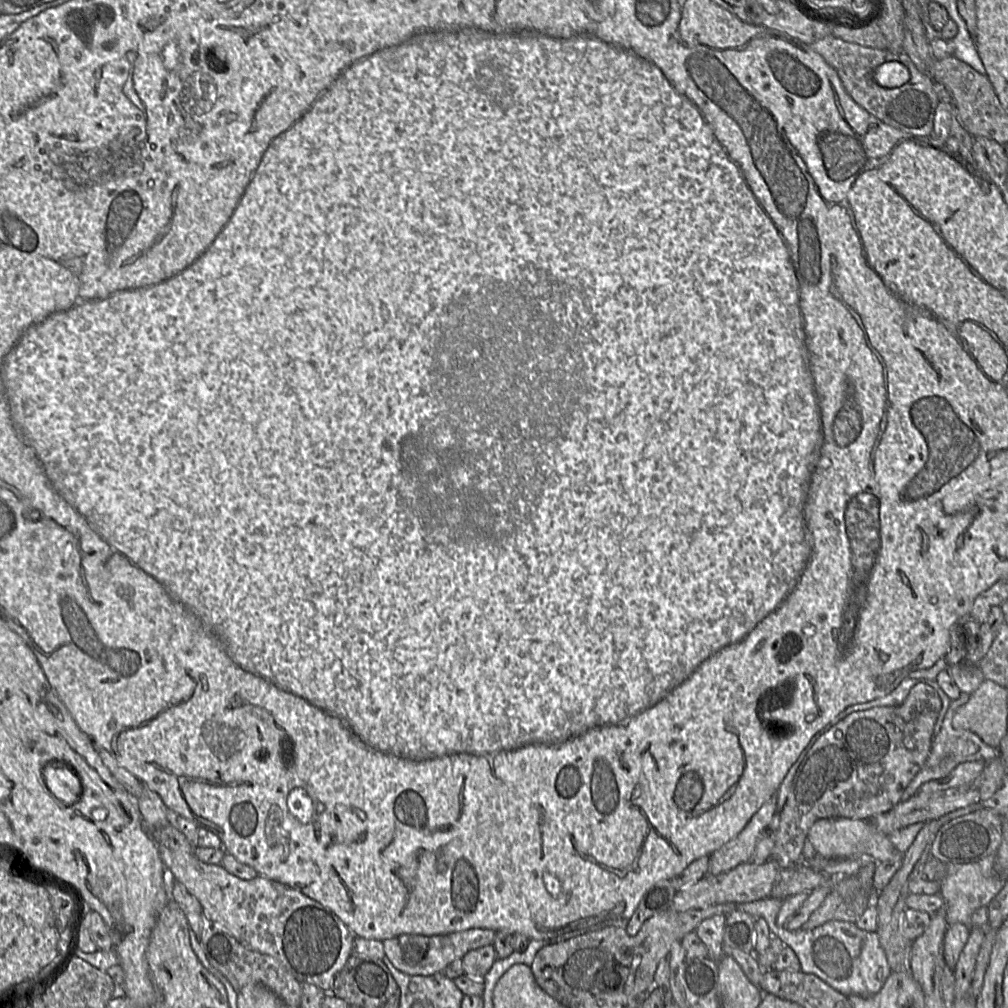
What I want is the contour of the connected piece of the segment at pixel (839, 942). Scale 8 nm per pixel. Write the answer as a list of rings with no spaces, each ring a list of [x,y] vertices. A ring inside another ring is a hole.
[[[768,897],[738,904],[736,910],[755,918],[764,918],[772,935],[794,950],[802,972],[816,975],[843,995],[873,996],[882,989],[892,971],[876,931],[867,932],[859,929],[855,923],[845,921],[829,921],[812,930],[791,931],[777,925],[782,901],[783,899]]]

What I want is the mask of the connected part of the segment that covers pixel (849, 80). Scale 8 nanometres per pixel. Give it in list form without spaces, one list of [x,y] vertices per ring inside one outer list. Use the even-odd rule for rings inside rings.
[[[828,35],[808,45],[836,70],[845,91],[868,113],[883,123],[914,136],[927,138],[930,136],[935,111],[940,103],[935,91],[935,82],[931,77],[917,70],[905,52],[894,54],[887,49],[876,49],[846,42],[833,35]],[[888,61],[899,61],[908,68],[910,79],[907,83],[886,88],[875,82],[873,76],[875,69]]]

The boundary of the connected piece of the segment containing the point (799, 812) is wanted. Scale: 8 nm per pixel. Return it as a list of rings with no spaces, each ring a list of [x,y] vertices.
[[[919,682],[898,706],[878,706],[855,711],[822,733],[802,760],[780,812],[780,824],[774,833],[771,858],[780,869],[802,863],[802,850],[811,826],[823,818],[871,820],[887,812],[902,799],[903,793],[929,756],[934,738],[934,727],[942,707],[941,699],[930,685]]]

